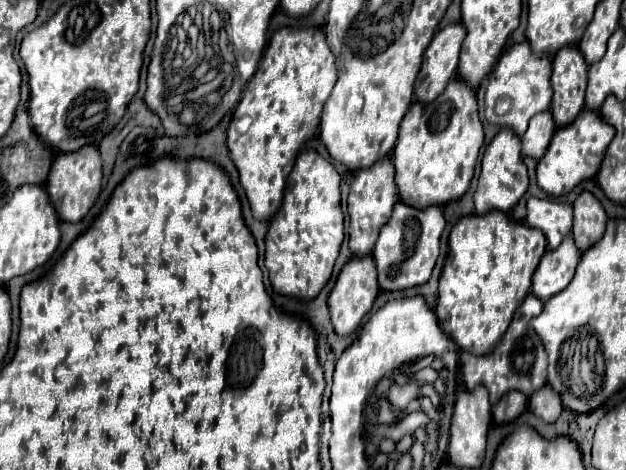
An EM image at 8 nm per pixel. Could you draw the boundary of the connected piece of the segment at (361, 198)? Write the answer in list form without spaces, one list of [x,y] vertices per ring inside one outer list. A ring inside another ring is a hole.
[[[385,157],[375,165],[357,171],[353,177],[347,203],[349,203],[349,249],[355,257],[365,257],[373,253],[379,231],[387,223],[395,203],[399,201],[393,175],[395,175],[395,167],[391,159]]]

